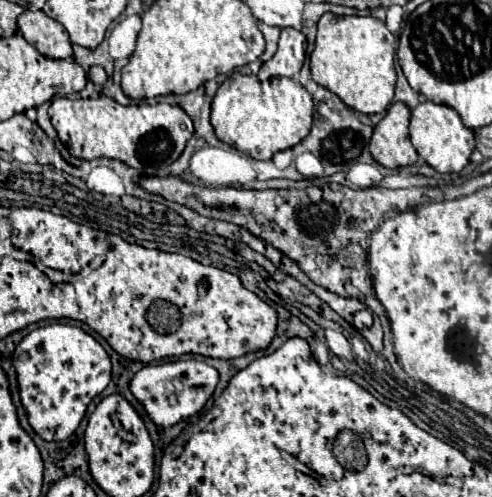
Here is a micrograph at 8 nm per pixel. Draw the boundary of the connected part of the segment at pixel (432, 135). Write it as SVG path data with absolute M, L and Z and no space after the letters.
M423 102L411 112L411 126L409 126L411 142L417 150L417 154L437 172L461 172L471 158L471 152L475 148L475 134L469 130L459 114L445 104L433 104Z

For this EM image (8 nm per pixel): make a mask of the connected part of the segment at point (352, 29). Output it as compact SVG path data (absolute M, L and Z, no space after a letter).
M323 14L317 23L317 44L311 54L311 74L317 84L337 94L347 106L363 114L385 112L393 100L397 74L397 36L373 16Z

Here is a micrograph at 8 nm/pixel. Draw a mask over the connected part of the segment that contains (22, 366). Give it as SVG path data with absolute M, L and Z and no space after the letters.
M49 324L29 332L15 348L13 364L29 424L45 440L67 440L81 424L89 402L111 380L111 360L105 348L71 324Z

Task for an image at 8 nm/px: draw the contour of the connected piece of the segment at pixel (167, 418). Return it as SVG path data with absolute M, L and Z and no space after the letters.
M173 360L143 366L129 382L131 394L143 404L145 412L157 426L173 426L199 412L217 386L217 370L199 360Z

